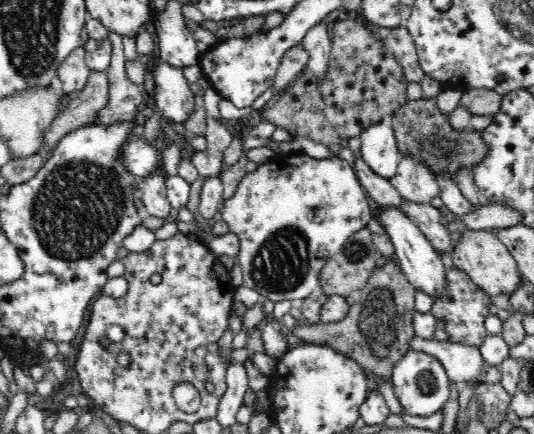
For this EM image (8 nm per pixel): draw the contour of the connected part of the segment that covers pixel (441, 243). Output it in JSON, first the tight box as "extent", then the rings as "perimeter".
{"extent":[402,200,453,256],"perimeter":[[[405,200],[402,205],[406,215],[421,229],[439,256],[453,252],[453,241],[449,237],[450,229],[446,228],[439,209],[435,209],[429,203],[419,204]]]}

